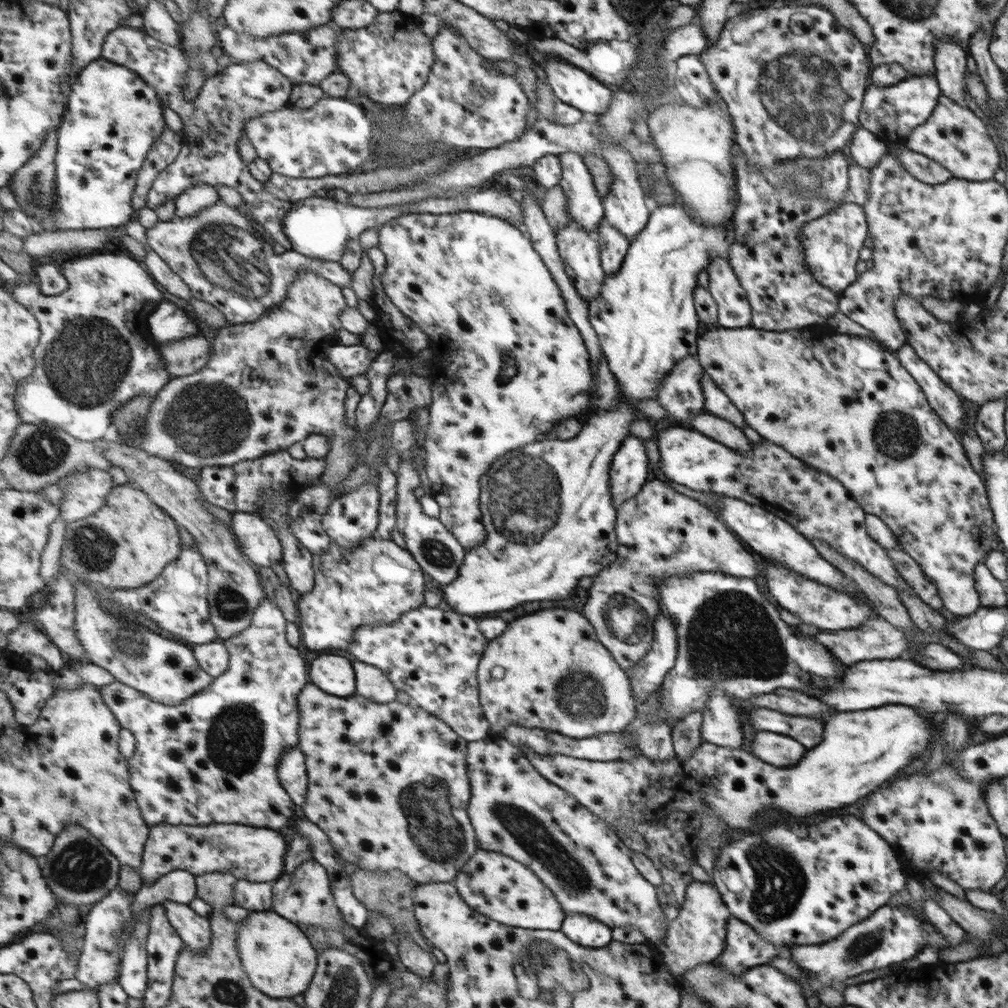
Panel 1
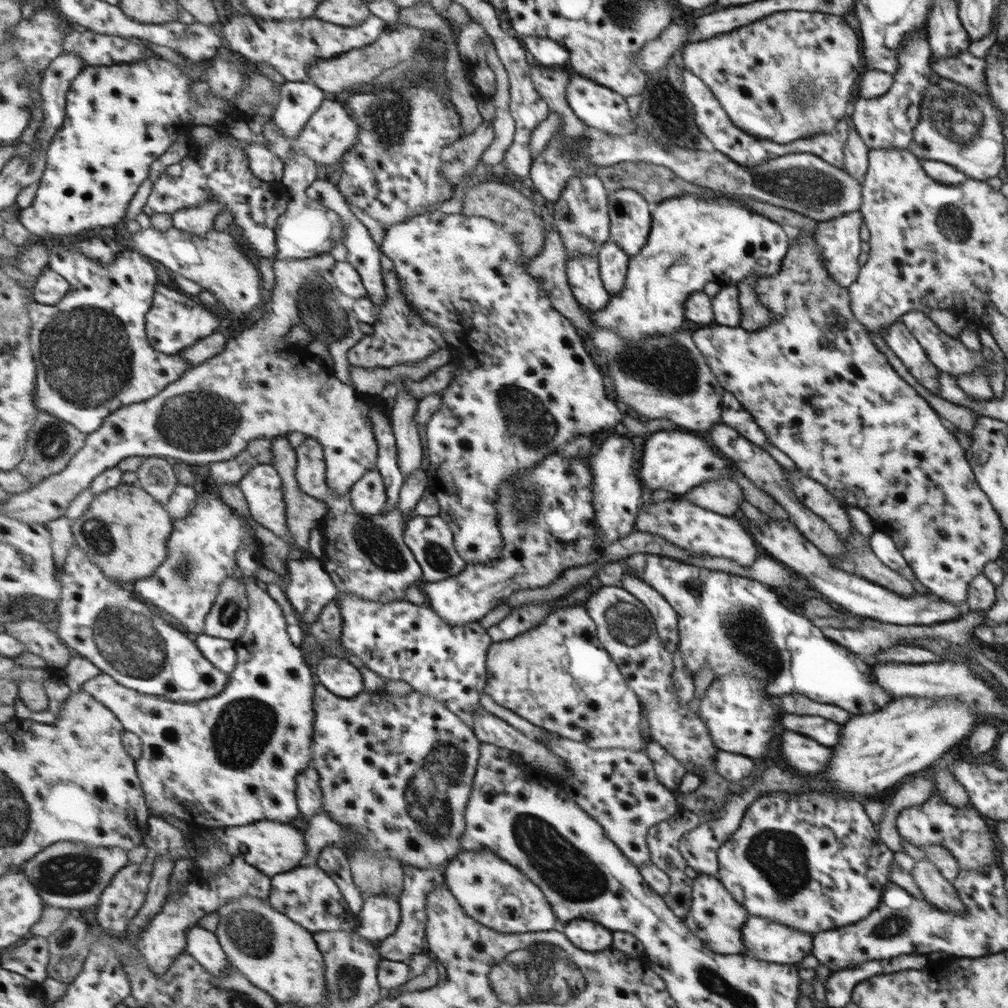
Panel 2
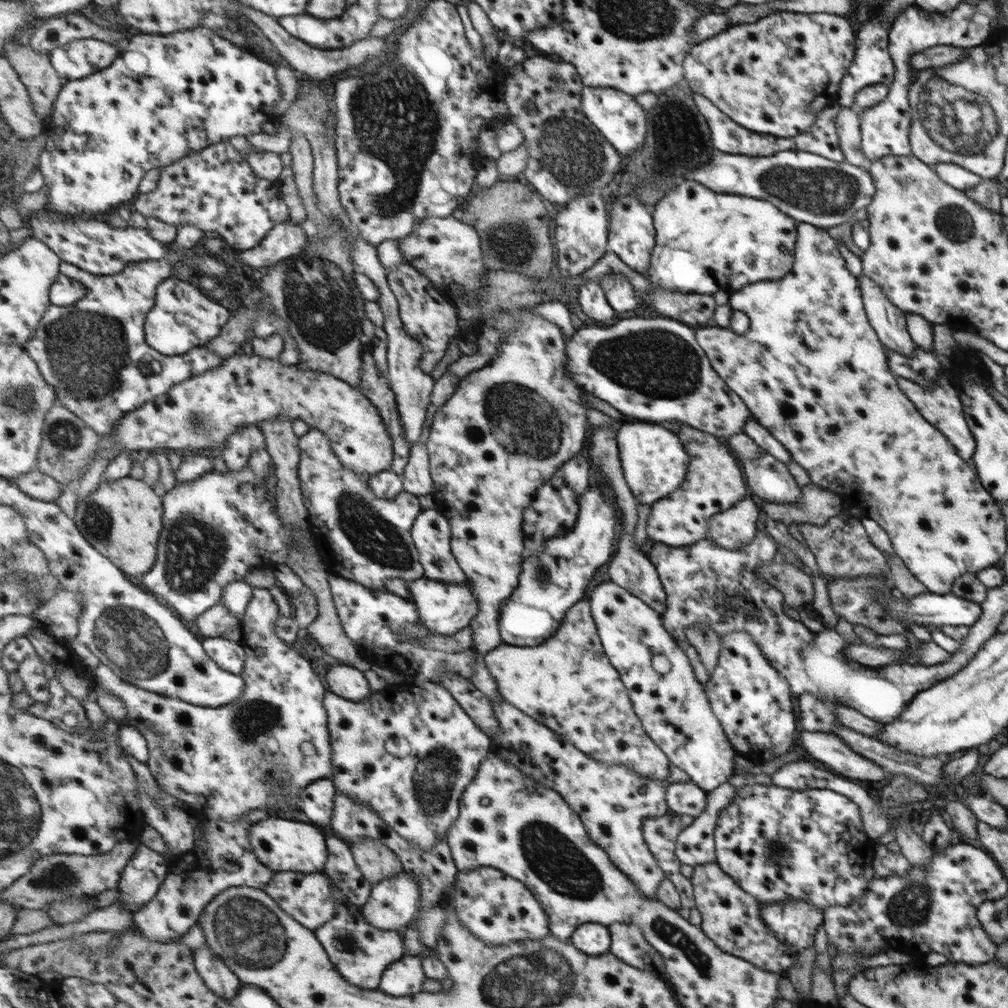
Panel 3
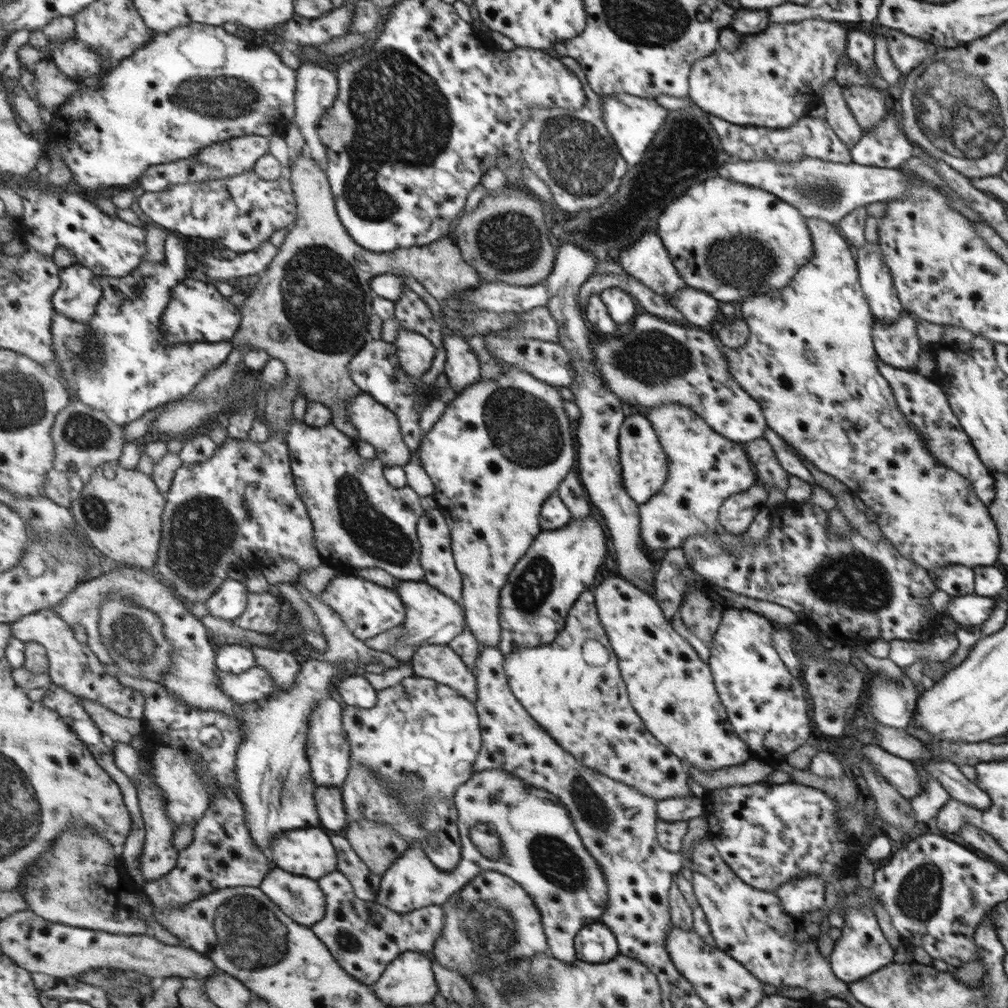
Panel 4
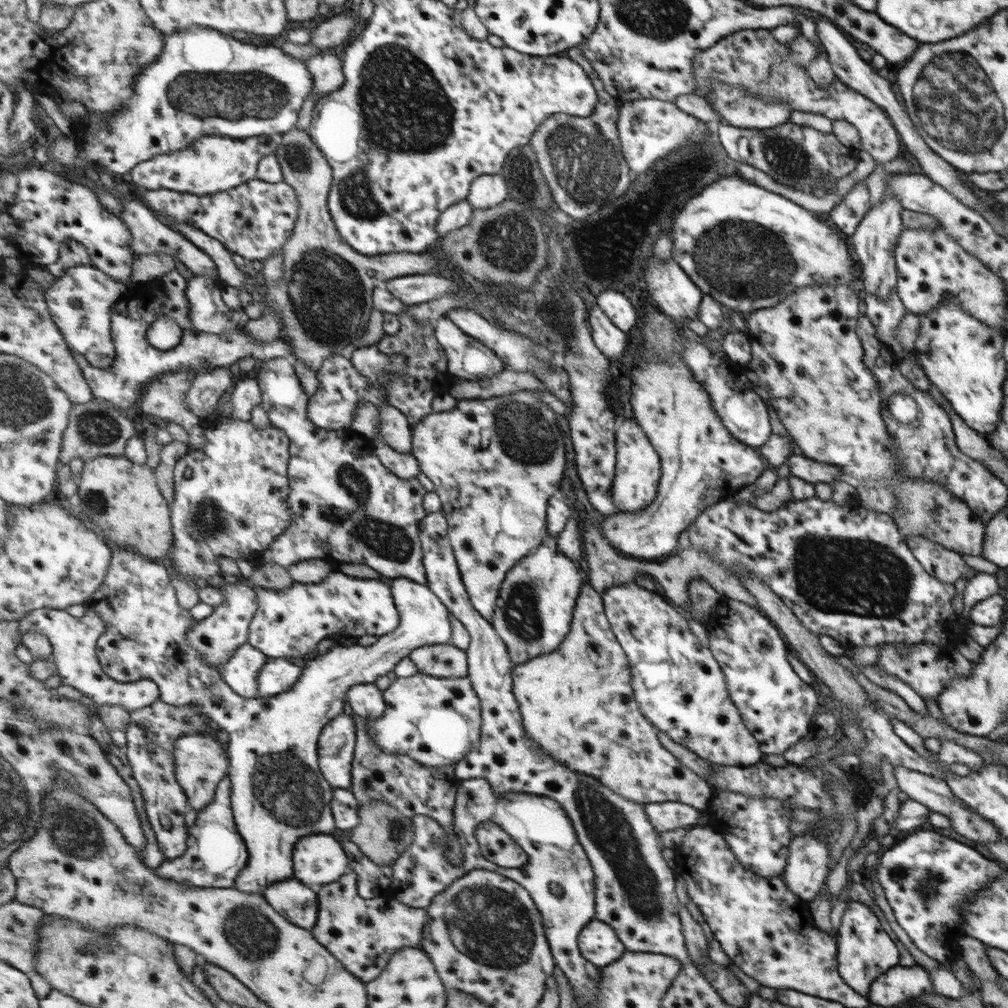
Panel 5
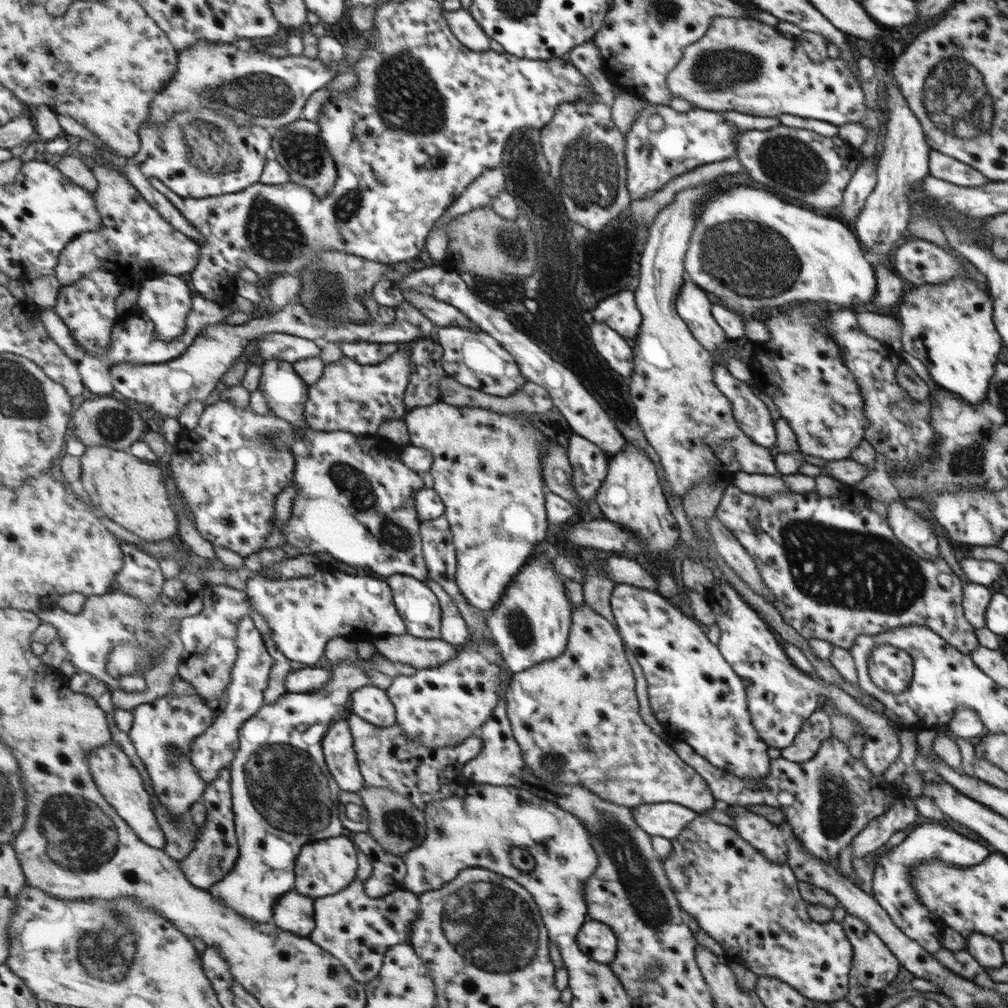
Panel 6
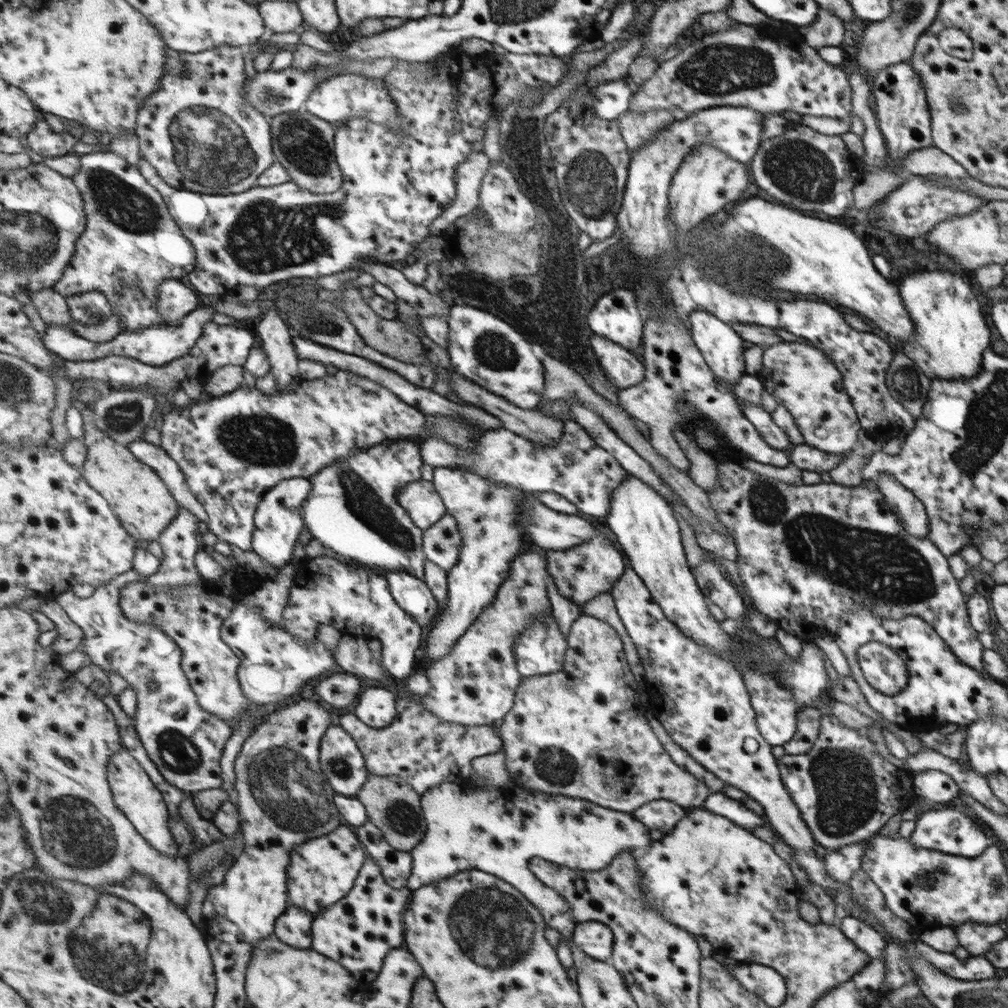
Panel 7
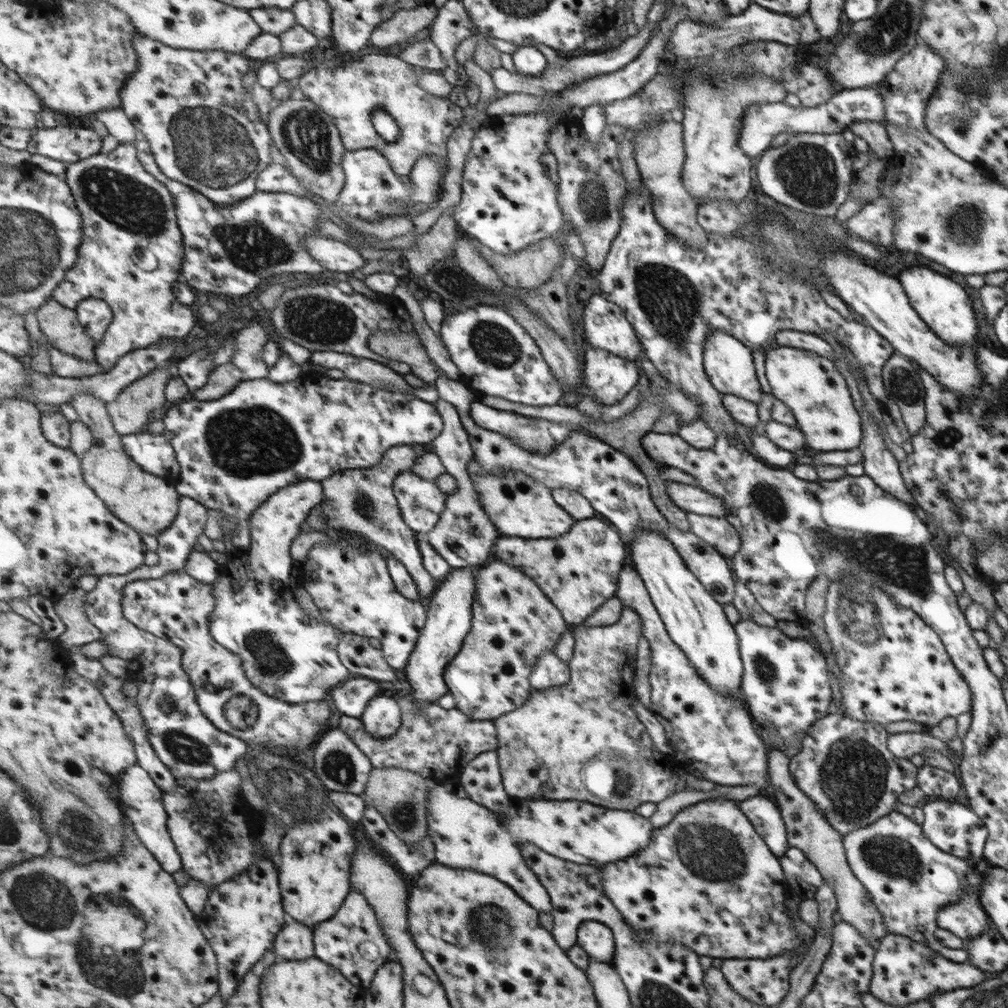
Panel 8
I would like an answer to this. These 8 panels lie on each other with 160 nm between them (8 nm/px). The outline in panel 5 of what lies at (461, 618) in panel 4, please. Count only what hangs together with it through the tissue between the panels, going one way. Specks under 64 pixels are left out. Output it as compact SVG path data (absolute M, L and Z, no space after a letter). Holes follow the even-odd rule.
M125 549L114 550L112 563L109 565L108 574L105 577L103 586L92 596L91 599L88 599L84 603L86 608L93 607L95 610L98 610L100 615L105 619L106 633L99 639L96 651L101 667L111 678L114 678L115 681L120 683L135 682L137 680L142 680L142 678L148 678L150 681L154 681L157 684L159 698L162 701L178 707L195 707L197 710L200 710L201 713L206 715L210 722L218 726L225 734L230 756L230 767L228 768L227 776L232 780L232 809L236 819L237 828L239 828L241 836L244 837L244 841L248 845L248 851L250 854L248 866L240 872L240 878L237 879L235 886L235 888L241 890L241 892L252 893L253 895L264 895L265 889L267 889L269 885L273 885L275 882L281 882L285 879L291 879L291 877L294 877L294 851L296 850L296 844L299 843L304 836L313 834L330 835L337 830L338 826L336 823L336 817L334 816L332 809L335 788L332 784L329 784L329 781L325 778L324 772L320 767L320 736L329 723L333 722L337 716L345 712L345 702L348 701L348 692L351 688L361 684L375 683L379 676L389 674L389 672L399 664L401 658L405 658L405 656L409 657L417 647L436 645L437 643L451 643L453 636L451 612L448 609L448 605L446 605L444 601L432 591L432 588L429 588L426 584L419 584L417 581L406 579L405 577L397 578L397 580L389 582L389 585L392 588L392 593L400 612L400 625L393 632L380 637L372 647L361 646L356 642L350 644L338 643L336 647L332 648L327 654L319 654L317 657L307 662L302 669L301 679L297 681L297 685L291 690L275 696L259 696L258 698L245 698L239 696L233 689L231 689L231 687L229 687L228 682L224 680L219 669L208 664L208 661L204 660L204 656L200 656L200 652L188 643L188 632L196 626L197 621L193 619L193 616L191 616L188 610L181 609L178 592L176 591L175 585L171 584L171 570L167 570L167 568L161 564L157 564L155 560L135 551Z

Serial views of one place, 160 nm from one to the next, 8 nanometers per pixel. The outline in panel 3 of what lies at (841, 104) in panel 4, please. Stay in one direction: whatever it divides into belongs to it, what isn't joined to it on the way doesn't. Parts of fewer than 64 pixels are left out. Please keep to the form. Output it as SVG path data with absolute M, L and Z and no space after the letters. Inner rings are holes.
M840 107L836 125L839 132L839 145L844 153L847 164L857 165L864 169L869 166L868 161L860 149L860 120L854 107Z

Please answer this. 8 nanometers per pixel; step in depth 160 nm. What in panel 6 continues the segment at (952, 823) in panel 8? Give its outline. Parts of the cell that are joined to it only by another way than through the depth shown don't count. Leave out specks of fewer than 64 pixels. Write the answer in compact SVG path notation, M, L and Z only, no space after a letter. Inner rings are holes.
M929 819L913 827L905 838L896 846L887 851L875 863L873 871L872 898L879 907L888 914L892 924L901 929L910 940L916 941L927 953L935 954L941 949L941 934L945 924L931 916L929 909L925 909L915 891L911 889L912 868L921 861L937 859L958 867L979 864L990 853L987 848L975 840L960 834L945 823Z

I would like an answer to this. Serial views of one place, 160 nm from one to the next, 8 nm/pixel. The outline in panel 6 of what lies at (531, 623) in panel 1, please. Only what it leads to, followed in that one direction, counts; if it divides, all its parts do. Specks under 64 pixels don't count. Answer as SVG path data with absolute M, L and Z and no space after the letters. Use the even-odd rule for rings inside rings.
M583 603L579 608L572 612L573 642L569 642L569 652L565 652L565 656L556 656L553 660L546 660L541 664L537 664L529 670L520 673L514 673L513 680L506 690L506 700L508 701L508 717L512 721L512 729L516 735L516 739L520 741L521 748L524 749L524 759L527 765L532 769L537 778L544 782L564 782L564 784L579 784L585 788L591 789L601 800L612 801L613 804L625 805L633 810L634 806L640 804L658 803L658 802L674 802L692 810L701 813L713 808L717 803L712 796L711 790L705 784L704 777L698 774L690 765L685 764L680 759L676 749L673 748L670 739L663 740L660 736L653 734L649 726L643 722L641 714L639 714L639 700L637 700L637 692L635 692L635 676L633 676L630 664L625 658L622 647L622 638L619 632L611 626L606 617L597 613L595 609L588 604ZM589 656L589 678L587 678L587 670L583 664L583 658Z

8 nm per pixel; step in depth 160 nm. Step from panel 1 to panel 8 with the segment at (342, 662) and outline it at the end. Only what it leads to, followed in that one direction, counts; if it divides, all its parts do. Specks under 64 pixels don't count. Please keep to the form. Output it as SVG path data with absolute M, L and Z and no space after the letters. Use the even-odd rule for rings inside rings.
M392 693L376 696L366 707L361 720L375 737L387 738L396 735L403 724L404 712Z

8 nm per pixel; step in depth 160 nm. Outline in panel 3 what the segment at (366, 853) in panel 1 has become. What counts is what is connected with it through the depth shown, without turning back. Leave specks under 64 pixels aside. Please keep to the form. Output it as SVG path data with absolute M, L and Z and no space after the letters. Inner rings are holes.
M408 680L400 684L387 685L383 690L372 691L367 699L361 702L347 700L345 697L339 696L337 693L328 692L324 700L325 708L328 709L328 727L332 736L333 745L333 772L328 778L336 782L339 793L347 793L354 799L368 804L374 808L381 818L393 827L403 838L414 842L422 851L431 851L432 846L439 840L447 837L447 834L460 818L460 798L464 795L465 789L476 778L477 771L480 770L480 764L491 754L492 737L483 732L483 729L469 716L468 712L460 705L456 697L449 692L442 684L433 684L431 682L417 682ZM393 738L405 738L410 745L410 751L403 758L393 756L387 750L387 742Z

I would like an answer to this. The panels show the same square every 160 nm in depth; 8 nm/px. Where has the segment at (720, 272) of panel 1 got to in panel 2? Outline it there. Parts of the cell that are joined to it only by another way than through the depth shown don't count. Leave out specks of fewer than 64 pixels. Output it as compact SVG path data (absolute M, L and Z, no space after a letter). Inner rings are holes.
M721 286L710 298L713 324L725 327L737 327L741 320L739 289L736 286Z

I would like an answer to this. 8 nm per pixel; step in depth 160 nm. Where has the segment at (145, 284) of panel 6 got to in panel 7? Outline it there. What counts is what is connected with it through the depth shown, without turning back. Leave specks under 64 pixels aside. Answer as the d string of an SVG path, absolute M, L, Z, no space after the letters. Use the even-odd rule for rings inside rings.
M179 279L166 280L160 289L158 311L166 318L165 326L179 326L185 316L199 308L199 295Z

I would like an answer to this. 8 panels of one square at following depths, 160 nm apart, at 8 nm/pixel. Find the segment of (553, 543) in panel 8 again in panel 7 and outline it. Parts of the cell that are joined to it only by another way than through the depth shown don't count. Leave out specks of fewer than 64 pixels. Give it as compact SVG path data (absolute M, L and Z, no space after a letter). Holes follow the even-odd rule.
M597 532L585 544L569 547L565 550L539 550L546 560L547 579L556 588L556 591L567 600L575 603L579 609L602 592L611 590L617 579L623 576L625 564L623 556L615 550L615 546L607 540L603 532Z

